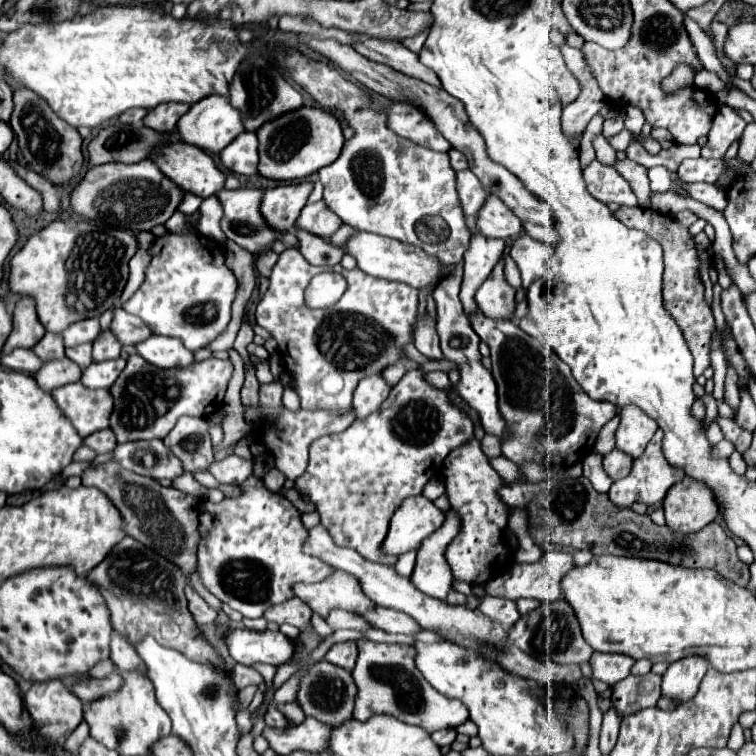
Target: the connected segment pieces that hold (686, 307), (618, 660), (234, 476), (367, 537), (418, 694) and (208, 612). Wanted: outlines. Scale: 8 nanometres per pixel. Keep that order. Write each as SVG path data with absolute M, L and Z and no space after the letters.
M620 207L614 215L626 227L640 229L662 245L664 267L666 267L664 269L664 285L662 285L664 307L666 307L666 311L670 311L672 319L676 319L678 327L682 329L682 335L684 335L684 339L690 347L690 353L694 357L694 377L700 377L704 373L704 369L710 365L708 353L710 353L710 335L714 329L714 317L712 317L712 311L704 297L704 285L698 279L698 255L696 255L692 235L674 217L652 211L652 209Z
M594 651L590 663L592 663L592 677L594 679L614 685L630 675L634 659L630 659L628 655L604 655L600 651Z
M224 457L222 461L214 461L208 471L222 483L242 483L252 475L252 463L240 457Z
M408 371L398 385L392 387L388 399L378 411L366 419L356 419L346 431L324 435L310 445L310 463L302 477L296 479L294 489L304 497L308 505L316 507L320 523L330 531L336 545L356 549L364 559L378 563L396 563L396 559L386 557L380 545L388 533L390 519L394 511L402 505L406 497L420 495L424 485L432 479L434 469L442 465L446 455L474 437L472 419L452 405L446 391L434 389L422 379L422 371Z
M364 639L356 643L358 643L358 659L352 677L358 687L358 695L354 701L354 719L368 721L374 715L392 715L398 721L404 721L408 725L418 725L428 733L450 727L456 729L458 725L468 721L466 705L458 699L450 699L438 693L416 669L414 647L374 643Z
M190 583L186 585L186 599L188 599L188 609L198 625L208 625L216 621L218 613L206 605L206 601L192 589Z

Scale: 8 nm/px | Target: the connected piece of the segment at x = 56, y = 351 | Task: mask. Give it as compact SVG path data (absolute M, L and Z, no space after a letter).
M46 333L46 335L32 347L32 351L34 351L42 361L50 361L50 359L64 357L62 337L56 335L56 333Z

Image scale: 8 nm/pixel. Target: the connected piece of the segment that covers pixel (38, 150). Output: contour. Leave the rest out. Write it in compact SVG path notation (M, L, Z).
M16 89L14 91L14 111L10 125L18 137L20 151L26 159L26 165L48 179L52 185L66 185L72 177L76 177L82 169L84 155L82 155L82 137L76 127L70 127L66 121L62 121L46 101L42 101L38 95L34 95L28 89Z

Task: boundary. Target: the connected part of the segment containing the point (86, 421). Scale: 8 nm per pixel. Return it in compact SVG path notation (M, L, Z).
M70 383L54 389L52 399L56 399L56 405L82 439L108 427L112 413L110 391L92 391L82 387L82 383Z

